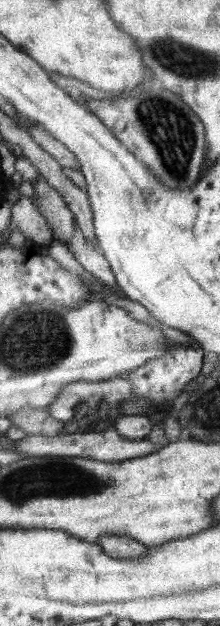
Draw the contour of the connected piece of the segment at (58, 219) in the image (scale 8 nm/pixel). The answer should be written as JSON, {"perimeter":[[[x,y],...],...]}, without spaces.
{"perimeter":[[[41,175],[40,181],[34,182],[32,187],[33,204],[46,219],[48,228],[52,230],[53,239],[66,245],[74,234],[75,222],[75,215],[72,214],[67,201],[50,183],[44,181]]]}

